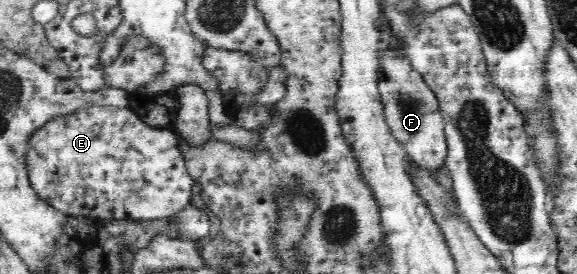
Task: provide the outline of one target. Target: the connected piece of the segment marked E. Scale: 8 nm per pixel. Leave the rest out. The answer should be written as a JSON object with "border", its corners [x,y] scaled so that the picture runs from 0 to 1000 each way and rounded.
{"border":[[[153,383],[144,398],[130,401],[130,412],[90,427],[88,442],[78,445],[73,467],[61,474],[61,485],[54,489],[52,526],[49,526],[49,562],[45,562],[45,606],[55,690],[85,752],[90,752],[95,766],[107,774],[118,792],[142,785],[180,803],[218,796],[232,810],[291,799],[302,788],[302,781],[308,781],[312,766],[319,766],[331,741],[333,679],[338,672],[338,661],[331,650],[324,620],[322,584],[312,551],[305,485],[296,471],[263,467],[250,453],[225,391]]]}

